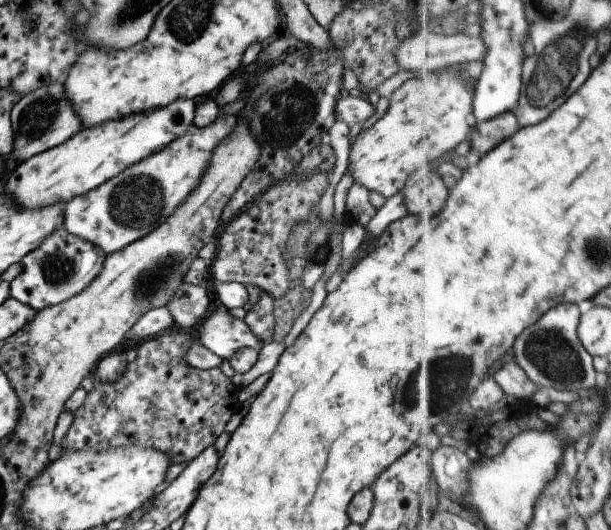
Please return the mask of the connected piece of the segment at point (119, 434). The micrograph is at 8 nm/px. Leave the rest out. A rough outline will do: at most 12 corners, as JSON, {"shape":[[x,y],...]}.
{"shape":[[191,335],[147,339],[94,380],[63,452],[139,447],[191,463],[241,387],[185,363]]}

